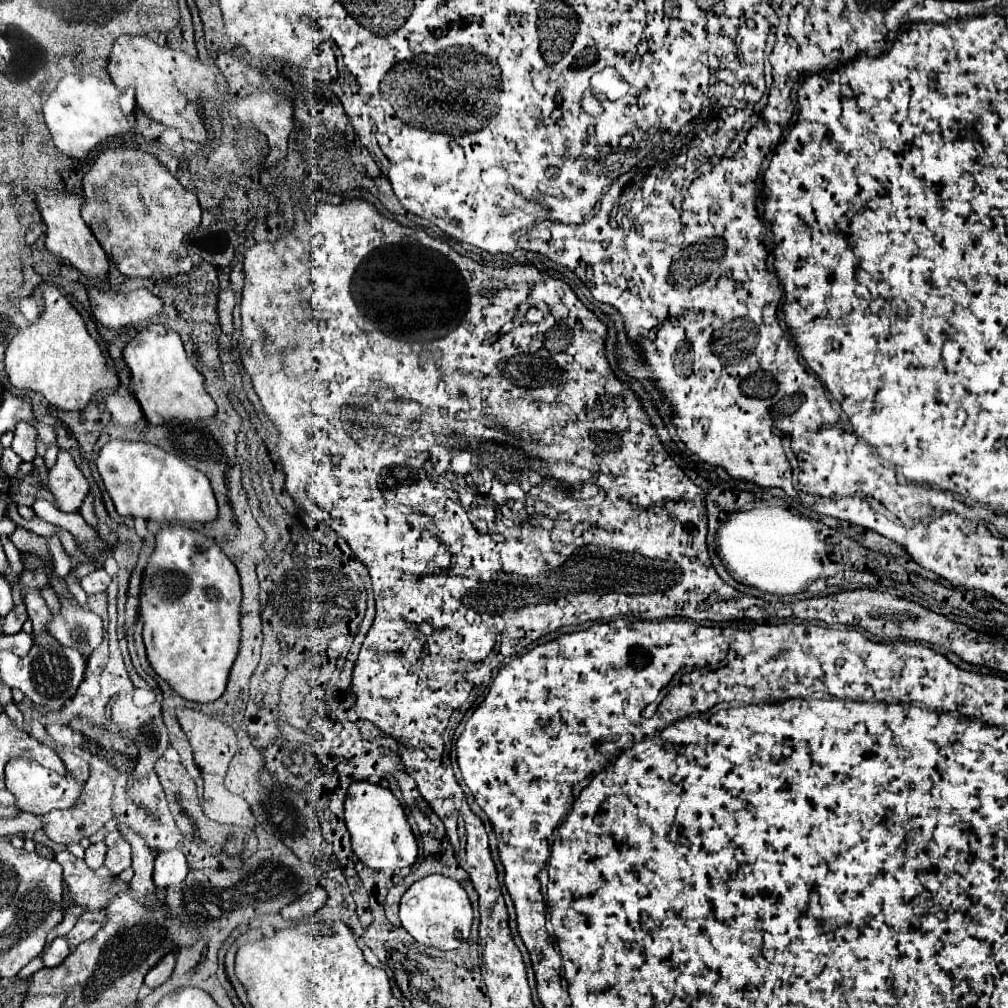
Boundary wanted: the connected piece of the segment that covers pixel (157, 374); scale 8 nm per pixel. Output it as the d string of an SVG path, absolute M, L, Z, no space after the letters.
M149 324L125 346L123 360L131 370L131 384L135 398L149 424L163 424L173 418L179 420L205 420L217 410L213 398L203 388L203 376L189 362L183 342L177 332L163 324Z

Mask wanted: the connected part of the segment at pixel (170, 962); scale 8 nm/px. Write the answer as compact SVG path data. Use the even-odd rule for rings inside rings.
M167 954L167 956L163 958L163 962L159 962L159 966L155 966L155 968L145 976L145 986L147 986L149 990L153 990L153 988L165 984L165 982L169 980L173 968L175 968L175 954Z

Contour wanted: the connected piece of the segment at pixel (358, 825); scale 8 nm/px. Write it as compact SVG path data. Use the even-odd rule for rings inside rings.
M355 782L349 786L345 798L345 826L351 834L351 846L357 860L373 870L401 870L411 868L417 862L417 842L411 832L411 826L405 818L403 806L391 794L391 790L369 784L369 782Z

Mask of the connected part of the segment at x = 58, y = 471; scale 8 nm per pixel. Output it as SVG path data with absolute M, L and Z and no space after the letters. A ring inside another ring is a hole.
M59 450L57 464L49 470L47 490L53 494L61 512L77 512L89 492L89 484L81 470L75 466L69 452Z

